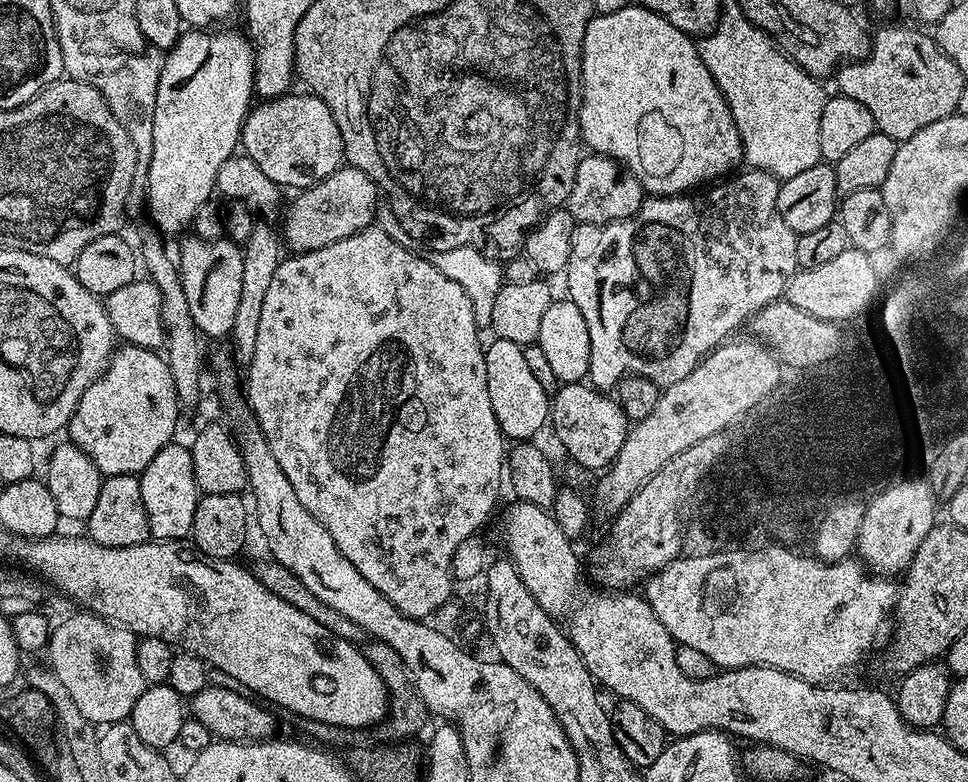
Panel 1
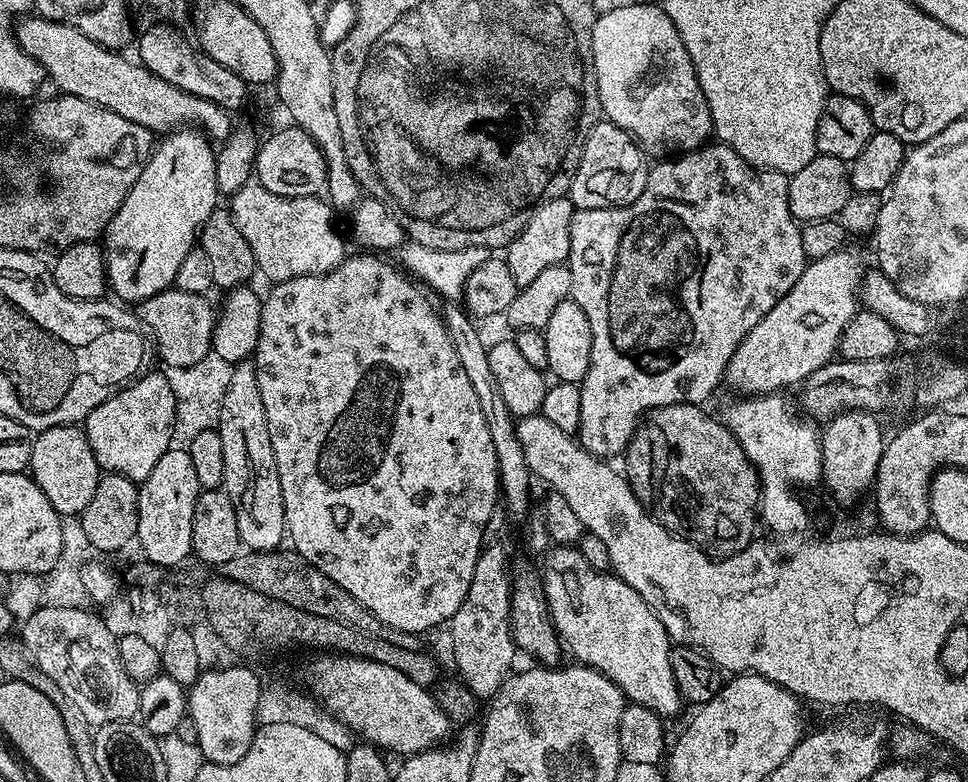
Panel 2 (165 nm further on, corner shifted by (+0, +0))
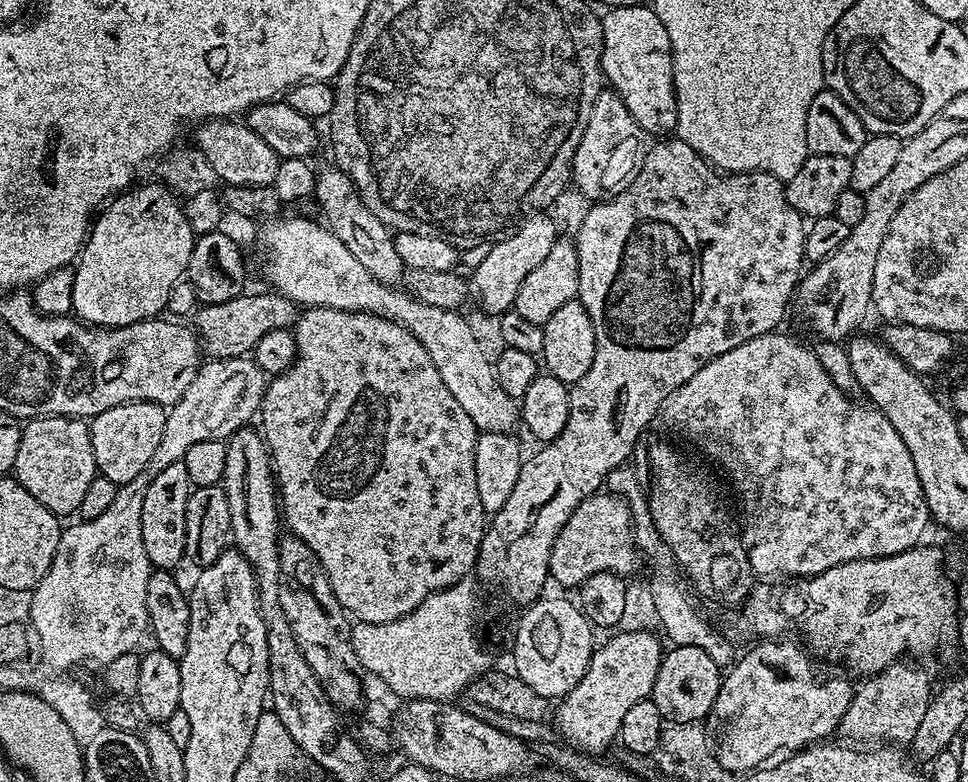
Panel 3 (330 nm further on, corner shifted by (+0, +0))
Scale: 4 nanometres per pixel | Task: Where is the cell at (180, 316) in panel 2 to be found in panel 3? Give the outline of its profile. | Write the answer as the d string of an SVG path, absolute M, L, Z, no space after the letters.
M275 290L260 292L257 296L241 294L230 302L205 304L195 313L194 331L205 357L213 360L248 356L258 346L258 341L272 330L291 329L298 315L298 305Z

